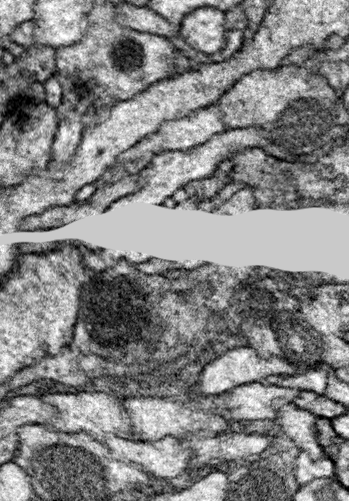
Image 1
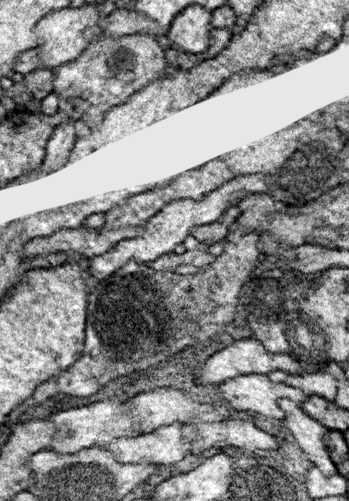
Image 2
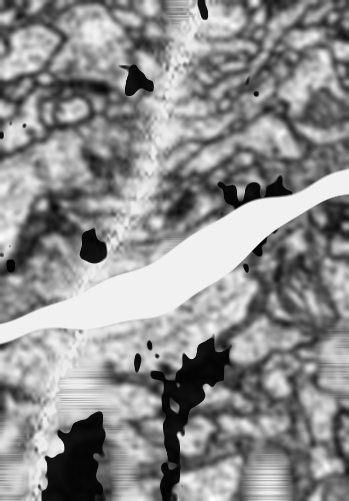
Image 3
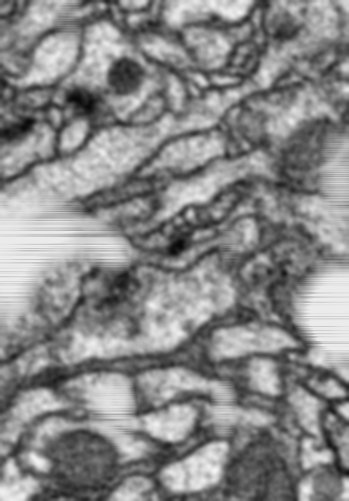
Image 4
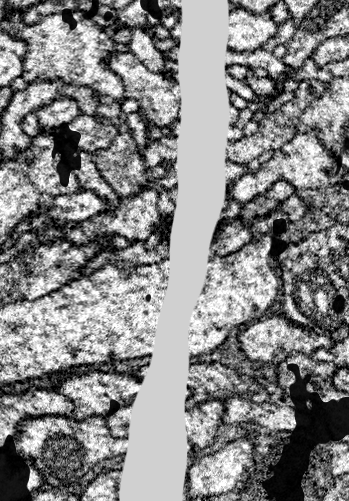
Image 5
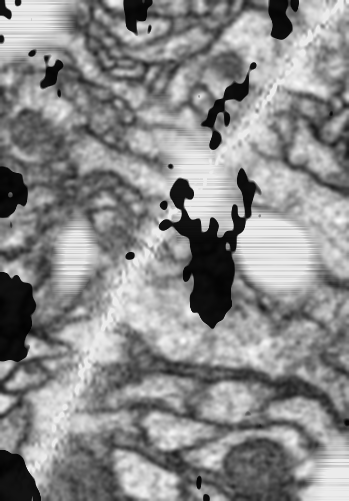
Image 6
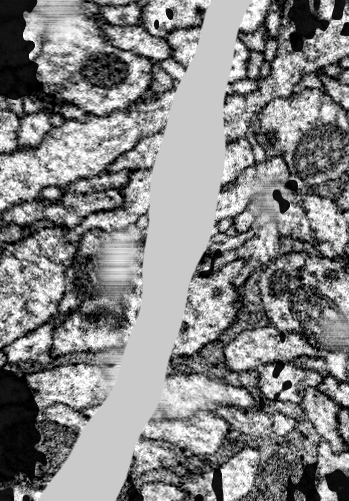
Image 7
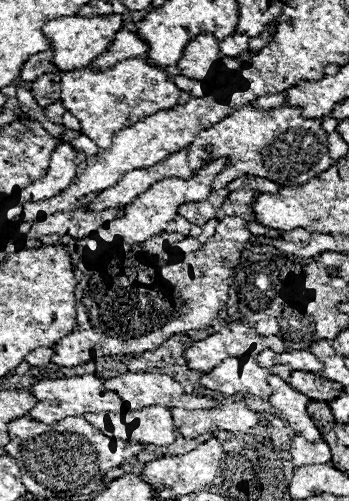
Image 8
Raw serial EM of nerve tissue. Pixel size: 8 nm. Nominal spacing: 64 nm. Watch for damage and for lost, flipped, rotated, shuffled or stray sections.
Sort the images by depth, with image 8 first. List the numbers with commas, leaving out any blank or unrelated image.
8, 2, 1, 7, 4, 6, 3, 5

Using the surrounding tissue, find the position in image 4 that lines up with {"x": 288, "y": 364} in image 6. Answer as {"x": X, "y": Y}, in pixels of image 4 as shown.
{"x": 55, "y": 356}

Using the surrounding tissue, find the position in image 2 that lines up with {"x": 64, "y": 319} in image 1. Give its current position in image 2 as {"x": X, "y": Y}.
{"x": 75, "y": 325}

